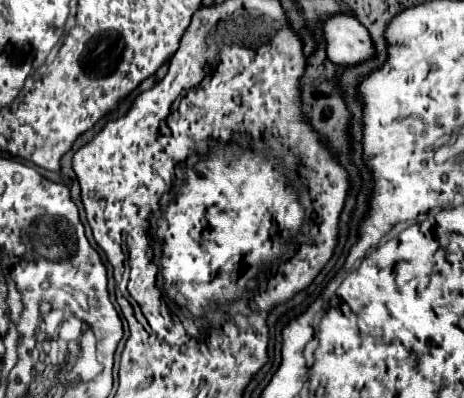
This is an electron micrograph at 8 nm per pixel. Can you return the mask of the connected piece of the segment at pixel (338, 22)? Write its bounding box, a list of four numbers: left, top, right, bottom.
[323,16,375,66]

